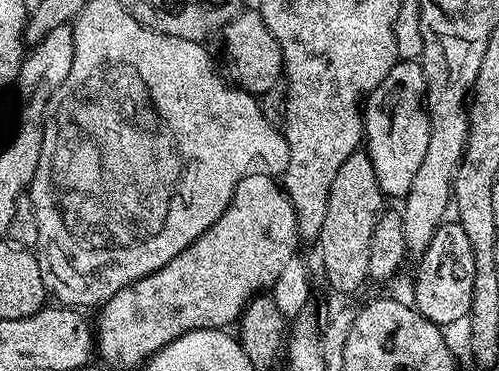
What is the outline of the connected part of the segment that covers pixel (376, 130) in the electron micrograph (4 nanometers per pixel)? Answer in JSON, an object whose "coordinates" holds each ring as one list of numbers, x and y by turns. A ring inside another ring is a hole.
{"coordinates":[[404,59,394,64,388,77,384,77,384,81,380,81,380,85,376,85,376,89,364,100,364,150,370,156,372,169,376,169,376,181,380,181,383,196,390,198,391,195,397,201,405,200,408,189,412,189,412,181,428,149,430,119,426,115,425,94,426,78,421,62]]}

